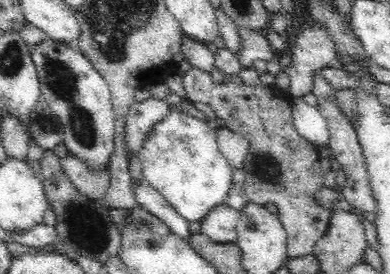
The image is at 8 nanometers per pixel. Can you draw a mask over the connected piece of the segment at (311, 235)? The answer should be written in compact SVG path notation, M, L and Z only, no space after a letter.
M191 67L183 76L183 86L186 91L186 95L184 99L189 99L194 102L202 102L202 104L206 104L206 106L210 106L212 110L214 110L216 114L216 120L226 128L229 128L232 132L238 133L239 135L242 135L246 140L250 141L250 152L248 153L248 156L246 156L246 160L244 161L244 168L243 171L245 172L245 194L248 198L248 202L252 204L256 204L258 206L263 207L271 207L275 211L276 217L278 217L278 221L280 221L280 224L282 225L282 228L284 229L284 232L286 233L286 248L287 248L287 256L288 258L298 258L301 256L306 255L312 255L314 245L320 240L328 230L330 219L332 218L332 215L334 214L332 212L332 208L329 206L322 206L317 199L317 194L320 189L324 188L324 172L322 172L320 167L320 158L318 158L318 153L314 151L314 147L310 145L308 141L306 141L305 138L302 138L298 131L294 128L293 122L292 122L292 111L290 111L290 101L288 99L290 98L290 95L285 94L284 92L281 92L278 88L266 88L262 84L255 86L254 88L248 87L238 79L238 75L232 75L232 76L225 76L224 82L219 85L217 83L214 83L212 81L212 77L210 76L210 73L202 72L194 67Z

